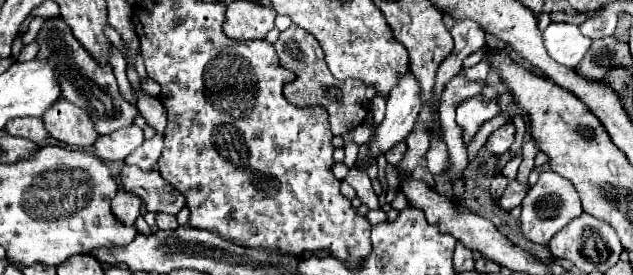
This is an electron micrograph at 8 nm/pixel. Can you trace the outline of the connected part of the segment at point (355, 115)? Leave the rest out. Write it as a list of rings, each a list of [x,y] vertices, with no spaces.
[[[291,24],[291,28],[281,32],[279,40],[275,42],[275,50],[279,54],[281,66],[295,72],[295,76],[297,76],[293,82],[285,84],[285,88],[283,88],[283,94],[291,104],[297,104],[297,106],[319,104],[319,106],[327,108],[331,132],[335,136],[345,136],[347,132],[351,132],[365,120],[365,116],[369,112],[369,102],[365,96],[365,90],[367,90],[365,82],[355,80],[355,78],[349,78],[349,80],[333,78],[331,70],[325,66],[323,50],[315,36],[311,36],[297,24]]]

